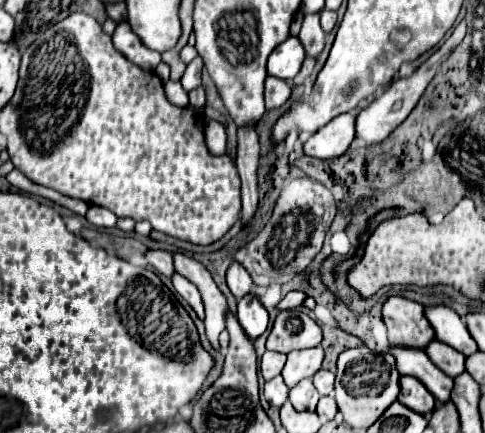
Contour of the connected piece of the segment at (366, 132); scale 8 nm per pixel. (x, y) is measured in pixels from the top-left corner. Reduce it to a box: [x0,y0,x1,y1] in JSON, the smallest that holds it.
[356,34,464,144]

